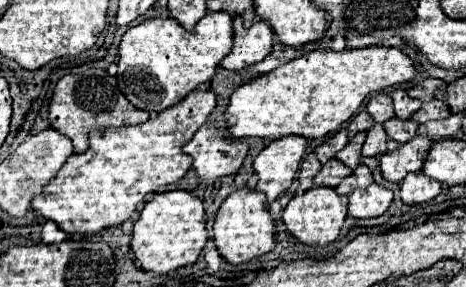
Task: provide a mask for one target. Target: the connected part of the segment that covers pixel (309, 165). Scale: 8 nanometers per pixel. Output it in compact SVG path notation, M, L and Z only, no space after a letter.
M309 154L309 156L303 160L301 172L299 172L299 186L301 186L303 192L305 192L307 188L313 188L313 178L315 178L315 174L317 174L319 170L321 170L319 160L315 158L315 154Z

